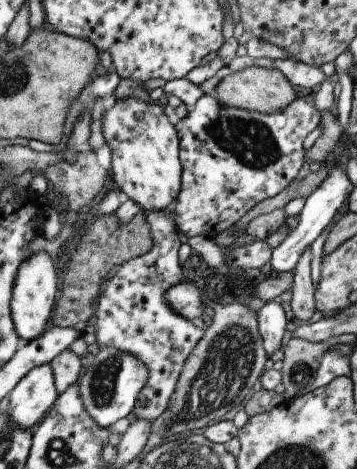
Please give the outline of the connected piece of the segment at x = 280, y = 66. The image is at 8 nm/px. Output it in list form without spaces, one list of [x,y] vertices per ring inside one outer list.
[[[274,60],[273,67],[281,71],[282,75],[299,92],[312,92],[324,80],[333,85],[339,83],[336,73],[325,78],[320,69],[303,64],[302,62],[294,63],[291,60]]]

